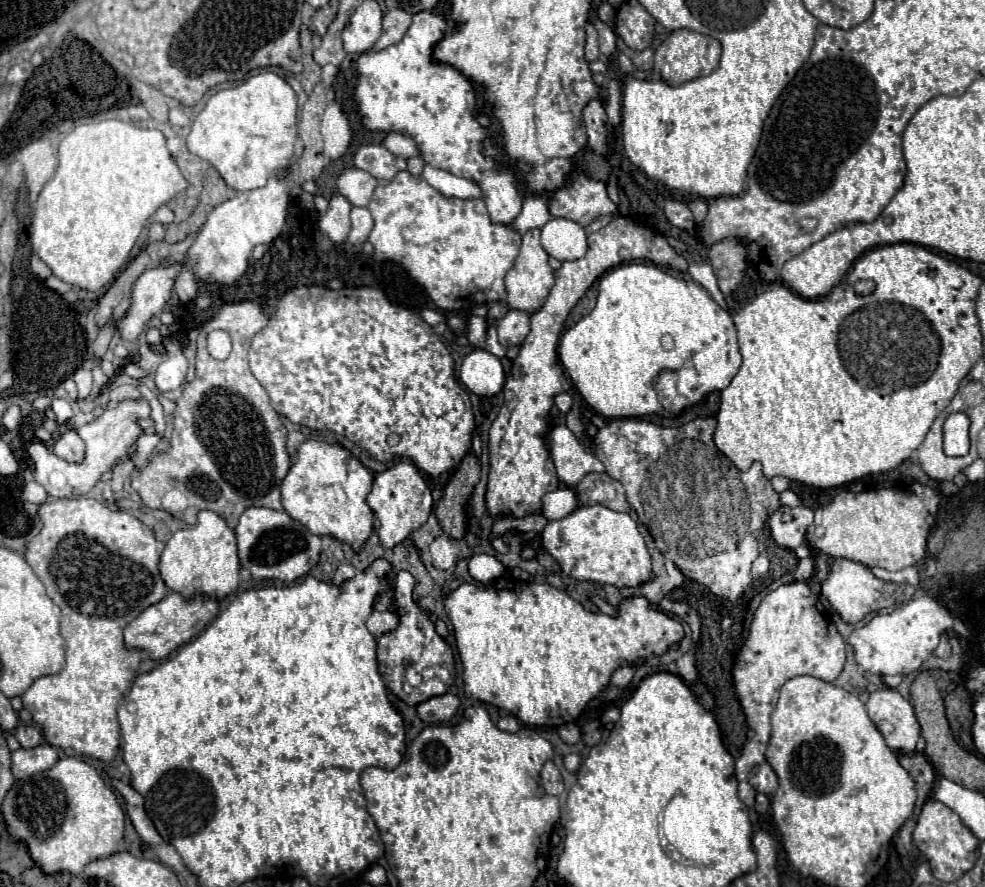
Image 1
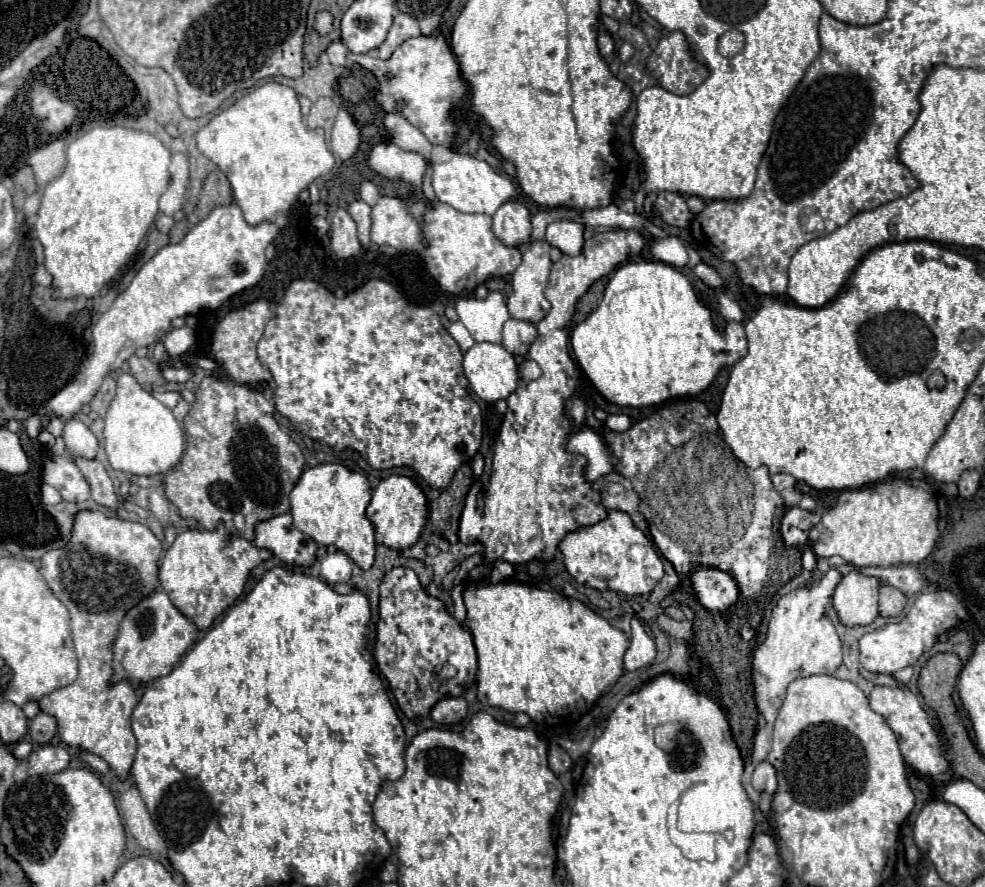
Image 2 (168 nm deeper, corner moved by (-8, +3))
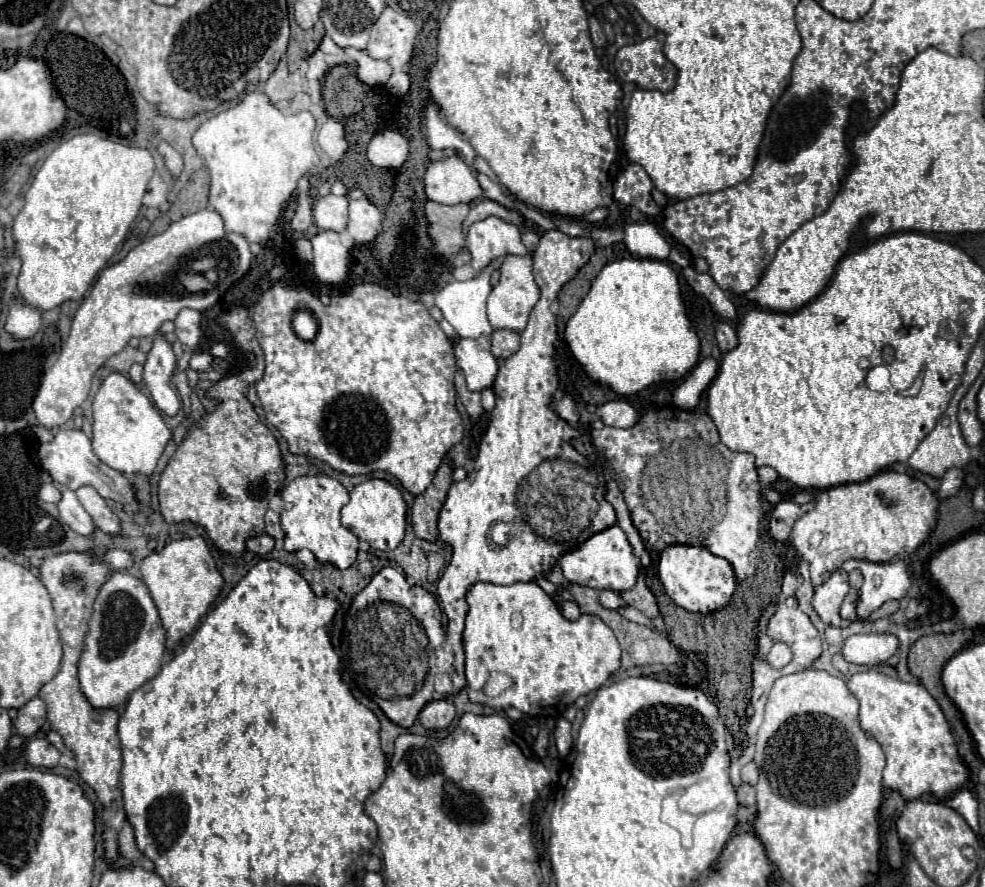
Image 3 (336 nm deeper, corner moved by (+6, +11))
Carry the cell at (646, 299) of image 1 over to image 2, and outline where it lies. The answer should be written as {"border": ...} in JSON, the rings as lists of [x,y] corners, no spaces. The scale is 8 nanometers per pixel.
{"border":[[[643,260],[640,262],[628,262],[624,266],[620,266],[614,276],[610,278],[608,286],[606,286],[606,292],[604,292],[604,298],[600,302],[600,306],[584,320],[580,322],[570,334],[570,345],[572,352],[574,352],[574,358],[578,360],[580,368],[586,372],[586,376],[590,378],[590,382],[596,386],[596,390],[602,394],[609,402],[622,407],[652,407],[665,403],[664,401],[670,400],[670,398],[678,397],[693,397],[700,392],[704,392],[706,384],[712,384],[710,380],[714,380],[718,376],[718,372],[722,368],[732,368],[740,358],[744,358],[748,351],[747,339],[744,328],[740,322],[728,322],[724,330],[718,330],[714,326],[714,320],[712,320],[712,310],[704,304],[698,302],[696,298],[696,292],[692,288],[692,284],[686,280],[684,274],[680,274],[676,268],[672,268],[670,264],[664,264],[657,260]]]}

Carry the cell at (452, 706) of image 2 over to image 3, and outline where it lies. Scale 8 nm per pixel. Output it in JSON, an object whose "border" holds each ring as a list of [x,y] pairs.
{"border":[[[444,698],[444,700],[436,700],[436,702],[430,702],[418,716],[420,724],[426,728],[426,730],[446,730],[452,720],[456,716],[456,710],[454,710],[454,704]]]}

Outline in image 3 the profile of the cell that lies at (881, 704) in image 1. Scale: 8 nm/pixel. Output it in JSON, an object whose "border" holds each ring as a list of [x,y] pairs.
{"border":[[[866,670],[854,674],[846,686],[860,702],[860,728],[872,736],[886,754],[886,768],[882,772],[882,786],[886,790],[900,792],[902,798],[910,802],[926,792],[946,800],[964,788],[968,768],[958,754],[952,728],[938,702],[922,684],[910,684],[876,670]]]}

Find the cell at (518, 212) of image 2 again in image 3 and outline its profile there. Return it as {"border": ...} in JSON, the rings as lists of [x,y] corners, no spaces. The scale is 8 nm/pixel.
{"border":[[[494,216],[482,222],[474,222],[468,228],[466,248],[470,252],[470,262],[460,268],[454,268],[454,276],[458,280],[476,278],[492,260],[500,256],[528,254],[528,250],[520,240],[520,228]]]}

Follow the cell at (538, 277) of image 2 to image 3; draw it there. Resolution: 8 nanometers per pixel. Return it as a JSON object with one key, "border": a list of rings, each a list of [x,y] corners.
{"border":[[[526,254],[522,258],[518,258],[518,256],[504,258],[500,272],[502,272],[500,282],[498,282],[496,288],[492,288],[492,292],[488,296],[488,306],[486,306],[488,322],[494,330],[512,330],[512,332],[520,334],[526,328],[530,310],[536,306],[536,302],[540,298],[540,288],[536,286],[534,276],[532,276],[530,254]]]}

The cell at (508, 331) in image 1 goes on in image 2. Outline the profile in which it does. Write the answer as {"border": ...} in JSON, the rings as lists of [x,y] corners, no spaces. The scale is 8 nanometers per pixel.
{"border":[[[510,318],[504,324],[504,342],[502,344],[510,354],[522,354],[524,356],[534,338],[536,338],[536,326],[532,322]]]}

